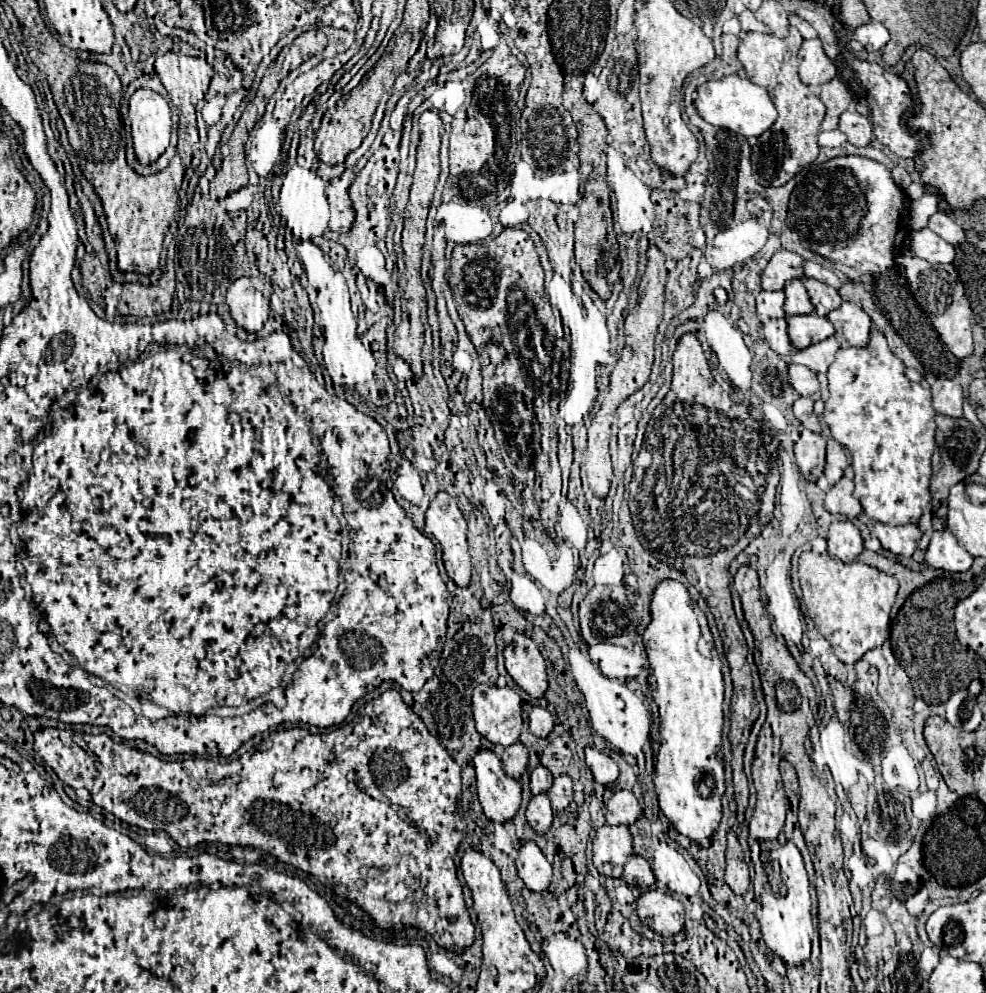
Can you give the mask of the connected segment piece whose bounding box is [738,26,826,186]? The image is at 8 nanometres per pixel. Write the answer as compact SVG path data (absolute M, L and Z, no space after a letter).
M790 26L788 38L782 40L772 34L748 32L738 44L738 60L742 62L746 76L750 78L750 82L768 90L778 110L776 122L770 126L770 130L758 136L756 146L752 146L752 170L754 178L762 186L786 184L798 170L812 164L818 156L818 134L826 108L822 106L820 98L816 98L798 78L796 54L800 44L802 36L794 26Z

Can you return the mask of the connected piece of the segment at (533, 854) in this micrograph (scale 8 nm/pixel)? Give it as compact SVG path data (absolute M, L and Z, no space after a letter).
M524 842L520 846L516 868L518 876L532 892L542 892L552 882L552 866L534 842Z

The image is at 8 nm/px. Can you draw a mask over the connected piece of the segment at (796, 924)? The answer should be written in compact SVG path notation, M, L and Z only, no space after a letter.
M792 842L760 858L760 868L756 868L754 878L754 892L758 902L756 920L760 922L762 938L772 954L784 960L788 966L800 966L802 962L810 960L810 934L814 932L810 914L810 884L800 850Z

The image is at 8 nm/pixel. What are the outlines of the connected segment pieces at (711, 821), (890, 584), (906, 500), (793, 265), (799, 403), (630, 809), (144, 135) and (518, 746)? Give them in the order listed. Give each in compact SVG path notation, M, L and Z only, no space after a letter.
M662 580L656 590L654 590L654 598L652 598L652 622L650 626L646 628L644 632L644 646L646 646L646 652L648 652L648 660L650 660L650 682L652 684L652 698L654 702L658 704L660 708L660 750L658 750L658 756L656 756L656 764L654 764L654 786L656 786L656 794L658 794L658 802L660 802L660 810L662 814L670 820L670 824L686 838L694 840L698 846L706 848L710 846L710 840L722 820L722 796L724 796L724 790L726 790L726 782L724 782L724 754L722 754L722 722L724 722L724 716L722 716L722 702L724 702L724 682L722 682L722 664L720 664L720 658L718 658L718 652L714 650L714 640L712 640L712 632L708 628L708 620L706 620L706 614L700 612L698 604L690 598L688 590L676 582L676 580Z
M814 552L800 554L798 574L808 616L844 664L854 664L868 650L884 644L890 626L890 608L898 592L898 582L894 576L862 562L846 564L830 558L828 554Z
M872 328L870 340L866 346L840 348L836 354L836 362L828 368L830 382L830 398L824 408L824 422L828 424L832 436L844 444L852 454L854 466L854 496L860 500L864 512L878 522L884 524L916 524L920 516L930 506L930 458L936 446L936 412L932 408L932 394L924 390L918 382L910 382L906 378L906 366L900 358L896 358L886 338L880 330Z
M778 250L768 266L762 272L762 288L764 290L782 290L784 284L792 278L804 278L802 258L790 250Z
M798 398L794 402L794 416L812 432L820 432L820 422L816 418L816 414L812 412L812 400L810 398Z
M618 790L608 802L606 802L606 824L618 826L618 824L634 824L642 816L642 810L638 806L636 796L630 790Z
M148 88L136 90L130 98L130 122L136 160L142 166L154 164L170 144L168 102Z
M516 742L516 744L508 746L508 748L504 748L500 760L502 760L504 772L510 778L518 780L528 768L528 750L526 750L526 746L522 742Z

